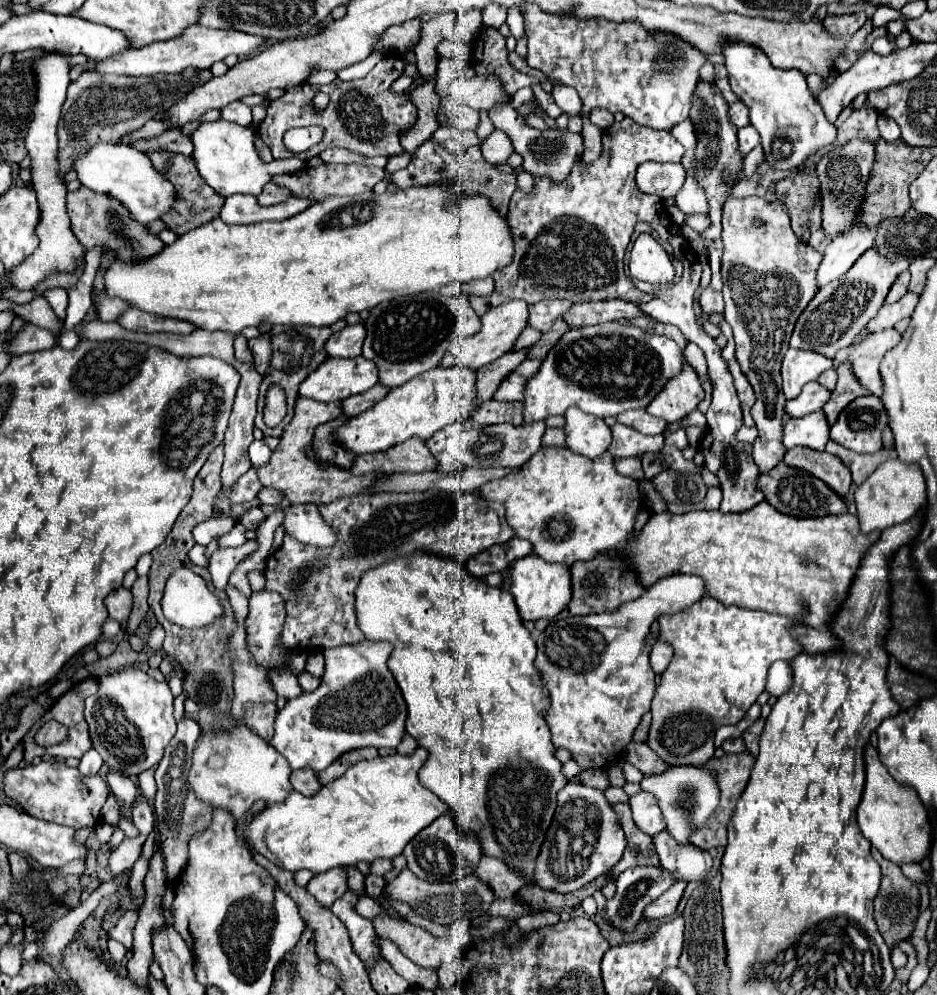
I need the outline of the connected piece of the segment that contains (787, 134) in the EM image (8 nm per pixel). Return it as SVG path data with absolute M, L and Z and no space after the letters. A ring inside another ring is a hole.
M725 40L721 48L731 90L749 108L751 126L759 132L765 160L773 168L797 170L811 154L835 140L837 130L831 122L827 122L821 106L815 104L815 98L801 72L773 68L765 52L753 44Z

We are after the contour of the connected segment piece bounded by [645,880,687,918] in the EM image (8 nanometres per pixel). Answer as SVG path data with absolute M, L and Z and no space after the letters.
M677 880L665 894L661 894L653 904L649 904L649 908L645 908L645 916L647 918L671 916L677 910L677 904L685 892L685 886L687 886L685 880Z

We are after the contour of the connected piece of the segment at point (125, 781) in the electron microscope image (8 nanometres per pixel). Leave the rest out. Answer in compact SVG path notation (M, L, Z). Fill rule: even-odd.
M109 772L106 776L111 792L120 798L125 806L130 807L138 795L138 786L121 772Z

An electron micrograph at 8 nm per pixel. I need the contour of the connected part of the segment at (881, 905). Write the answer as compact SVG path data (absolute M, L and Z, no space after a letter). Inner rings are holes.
M871 848L871 852L873 852L873 858L881 866L881 888L879 888L879 894L873 900L873 906L875 906L875 924L879 928L879 934L887 942L889 950L893 950L901 940L911 938L915 922L919 918L921 894L919 894L919 886L915 882L911 882L909 878L905 878L903 872L901 872L901 868L897 864L885 860L875 848Z

